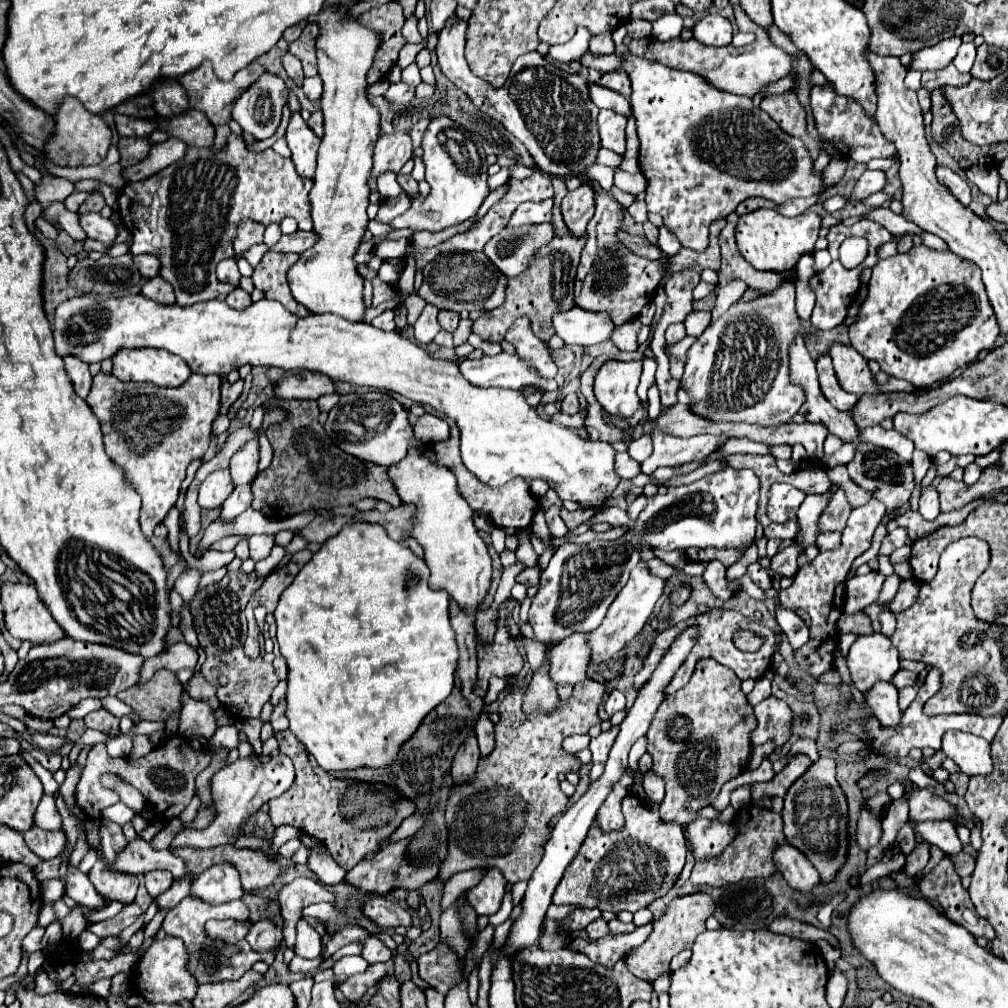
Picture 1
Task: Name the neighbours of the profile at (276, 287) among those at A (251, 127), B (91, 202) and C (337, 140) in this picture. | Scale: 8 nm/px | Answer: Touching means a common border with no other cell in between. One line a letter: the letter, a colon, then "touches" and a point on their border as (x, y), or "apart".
A: apart
B: apart
C: touches (290, 289)

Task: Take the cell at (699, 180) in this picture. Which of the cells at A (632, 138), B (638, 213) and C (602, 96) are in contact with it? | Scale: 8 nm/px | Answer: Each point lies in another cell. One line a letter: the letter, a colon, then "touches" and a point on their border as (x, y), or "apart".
A: touches (640, 141)
B: touches (646, 206)
C: touches (630, 105)

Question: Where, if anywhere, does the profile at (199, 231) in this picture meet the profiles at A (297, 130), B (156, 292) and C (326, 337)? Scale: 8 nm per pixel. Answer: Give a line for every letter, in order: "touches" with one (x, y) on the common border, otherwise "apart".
A: touches (297, 170)
B: touches (171, 286)
C: touches (195, 302)

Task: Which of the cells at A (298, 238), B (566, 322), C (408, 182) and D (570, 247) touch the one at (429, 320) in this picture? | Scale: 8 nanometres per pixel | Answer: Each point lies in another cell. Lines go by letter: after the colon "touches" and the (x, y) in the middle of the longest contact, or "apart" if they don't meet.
A: apart
B: apart
C: apart
D: apart

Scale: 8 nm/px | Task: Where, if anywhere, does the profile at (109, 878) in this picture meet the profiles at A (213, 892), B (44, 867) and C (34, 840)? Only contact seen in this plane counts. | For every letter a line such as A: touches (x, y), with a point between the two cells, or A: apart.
A: apart
B: apart
C: apart

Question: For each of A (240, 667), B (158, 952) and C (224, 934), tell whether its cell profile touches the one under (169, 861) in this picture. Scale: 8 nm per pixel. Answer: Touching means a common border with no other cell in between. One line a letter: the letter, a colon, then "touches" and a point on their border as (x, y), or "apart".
A: apart
B: apart
C: apart

